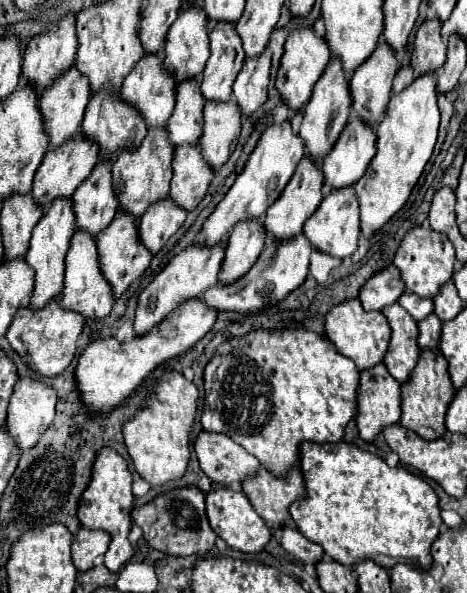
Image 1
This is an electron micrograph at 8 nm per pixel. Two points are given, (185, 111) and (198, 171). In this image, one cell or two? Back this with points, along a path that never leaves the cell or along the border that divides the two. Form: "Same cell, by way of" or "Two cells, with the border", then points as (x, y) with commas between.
Two cells, with the border (175, 149), (179, 149), (183, 147), (183, 145), (187, 145), (188, 148), (193, 148), (195, 147), (195, 145), (199, 145)

